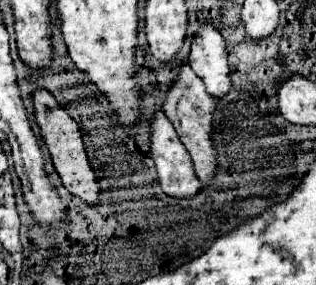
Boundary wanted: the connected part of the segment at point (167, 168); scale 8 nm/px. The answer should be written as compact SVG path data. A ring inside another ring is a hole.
M154 113L150 119L150 151L158 169L162 191L172 197L192 197L200 189L200 179L194 173L192 159L178 139L172 123L164 113Z

